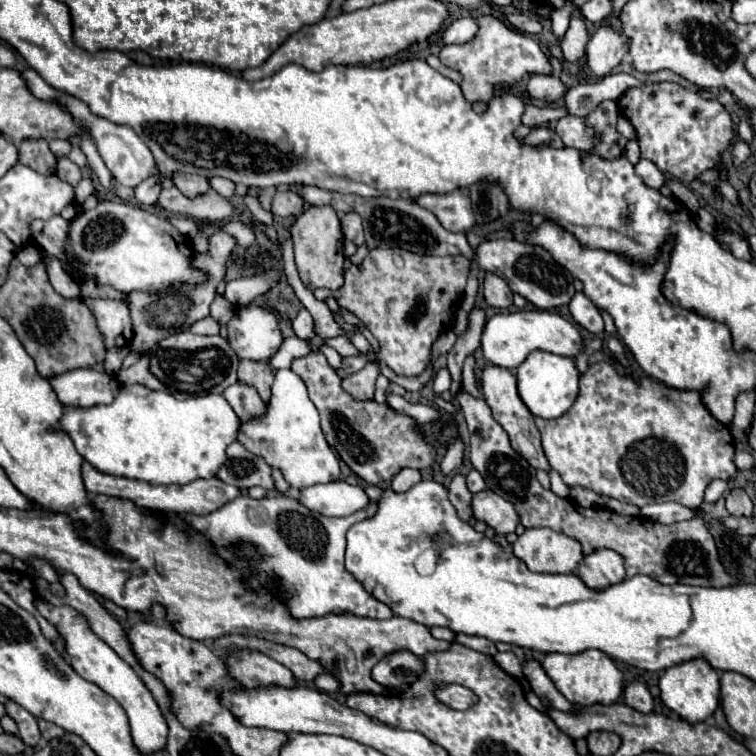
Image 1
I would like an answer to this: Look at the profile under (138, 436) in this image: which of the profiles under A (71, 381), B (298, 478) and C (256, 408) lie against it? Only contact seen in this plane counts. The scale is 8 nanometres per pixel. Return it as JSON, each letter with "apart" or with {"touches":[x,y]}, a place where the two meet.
{"A":{"touches":[95,404]},"B":{"touches":[238,430]},"C":{"touches":[231,407]}}

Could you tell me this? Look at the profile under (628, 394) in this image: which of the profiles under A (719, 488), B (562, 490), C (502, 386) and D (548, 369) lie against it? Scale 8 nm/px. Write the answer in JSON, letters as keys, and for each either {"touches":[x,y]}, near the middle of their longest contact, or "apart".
{"A":{"touches":[710,483]},"B":{"touches":[560,476]},"C":{"touches":[541,442]},"D":{"touches":[569,408]}}

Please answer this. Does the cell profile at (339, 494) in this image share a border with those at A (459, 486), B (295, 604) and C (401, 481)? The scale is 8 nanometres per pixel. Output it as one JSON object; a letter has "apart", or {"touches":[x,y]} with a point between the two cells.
{"A":"apart","B":{"touches":[326,515]},"C":"apart"}

